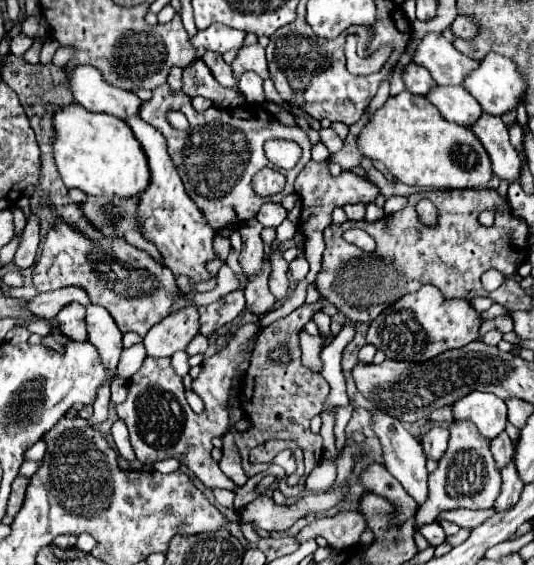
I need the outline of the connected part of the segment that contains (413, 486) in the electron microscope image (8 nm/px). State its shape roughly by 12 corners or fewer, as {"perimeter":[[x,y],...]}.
{"perimeter":[[371,415],[387,471],[419,503],[427,497],[421,443],[401,421]]}

